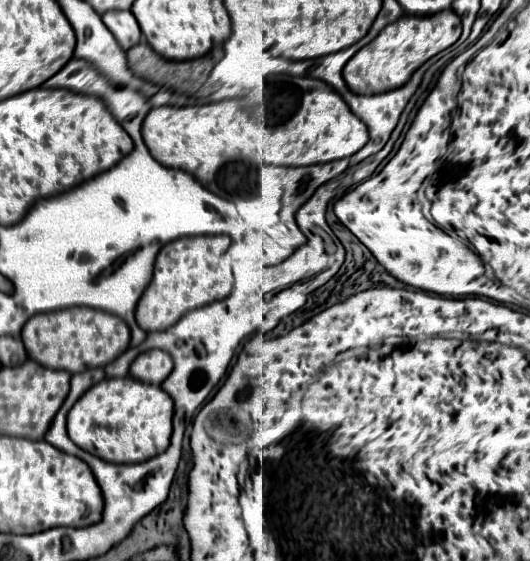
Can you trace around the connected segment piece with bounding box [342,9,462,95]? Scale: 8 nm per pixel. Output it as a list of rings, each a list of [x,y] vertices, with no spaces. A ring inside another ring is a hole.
[[[446,9],[428,17],[416,17],[416,15],[402,15],[398,21],[390,23],[382,29],[382,33],[368,45],[364,45],[342,69],[342,77],[346,85],[354,93],[372,95],[372,93],[384,93],[388,89],[396,89],[404,85],[412,73],[430,57],[444,51],[452,43],[458,41],[462,33],[460,17],[456,11]]]

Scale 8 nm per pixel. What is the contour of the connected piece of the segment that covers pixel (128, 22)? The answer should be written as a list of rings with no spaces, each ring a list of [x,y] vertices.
[[[108,11],[102,15],[102,21],[112,31],[112,35],[116,37],[122,49],[128,51],[130,47],[138,45],[142,31],[136,17],[130,11]]]

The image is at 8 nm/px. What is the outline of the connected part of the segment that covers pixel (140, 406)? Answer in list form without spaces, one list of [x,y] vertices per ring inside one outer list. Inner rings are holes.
[[[132,377],[104,379],[90,387],[68,413],[68,435],[92,455],[110,463],[140,463],[166,451],[172,435],[170,395],[158,385],[142,383]]]

